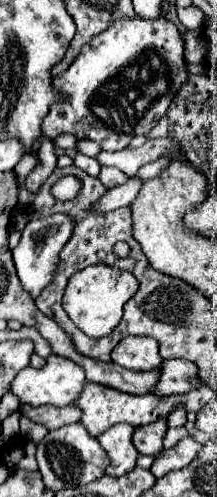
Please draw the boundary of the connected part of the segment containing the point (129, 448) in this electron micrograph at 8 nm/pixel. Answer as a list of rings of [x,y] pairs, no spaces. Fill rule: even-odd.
[[[115,424],[101,434],[101,446],[109,454],[111,464],[107,468],[109,476],[123,476],[135,468],[139,452],[131,444],[135,428],[131,424]]]

